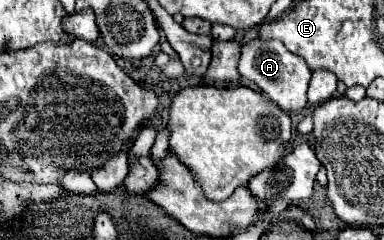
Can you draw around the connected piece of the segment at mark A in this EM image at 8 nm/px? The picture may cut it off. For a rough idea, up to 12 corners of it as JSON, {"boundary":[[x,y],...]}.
{"boundary":[[278,40],[242,46],[238,72],[284,112],[304,110],[312,78]]}

